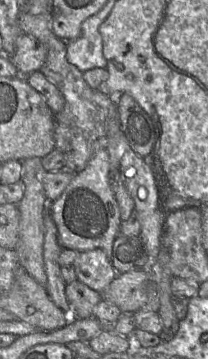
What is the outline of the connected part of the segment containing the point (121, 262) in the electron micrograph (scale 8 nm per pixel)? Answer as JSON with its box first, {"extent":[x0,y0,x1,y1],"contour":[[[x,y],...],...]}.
{"extent":[111,233,147,274],"contour":[[[119,233],[111,255],[111,263],[118,274],[146,269],[147,262],[147,250],[140,235],[127,236]]]}

